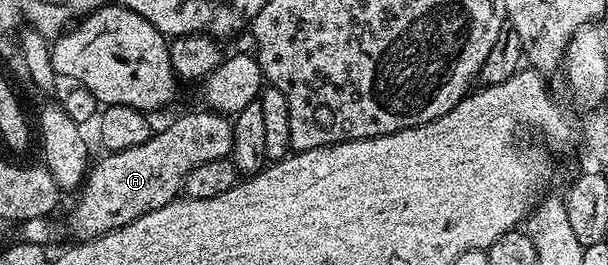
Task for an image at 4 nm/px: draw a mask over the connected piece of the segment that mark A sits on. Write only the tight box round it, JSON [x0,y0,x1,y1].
[67,110,233,243]

